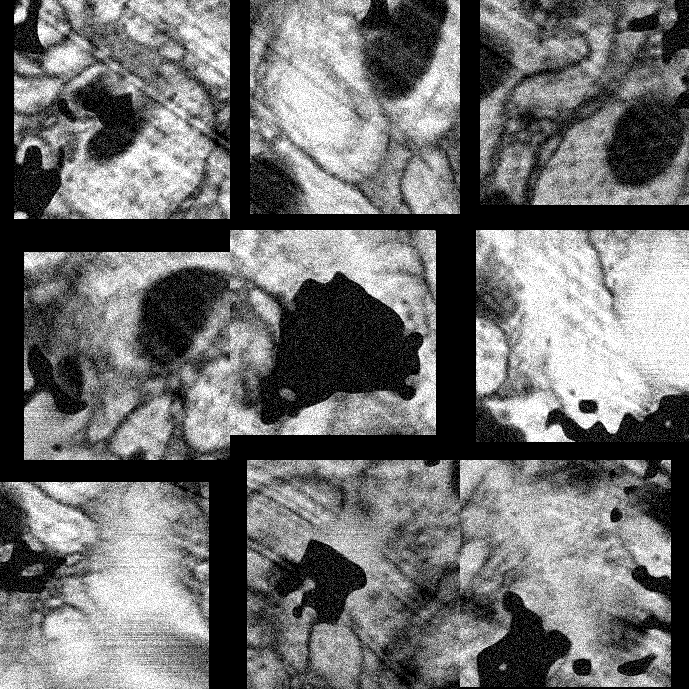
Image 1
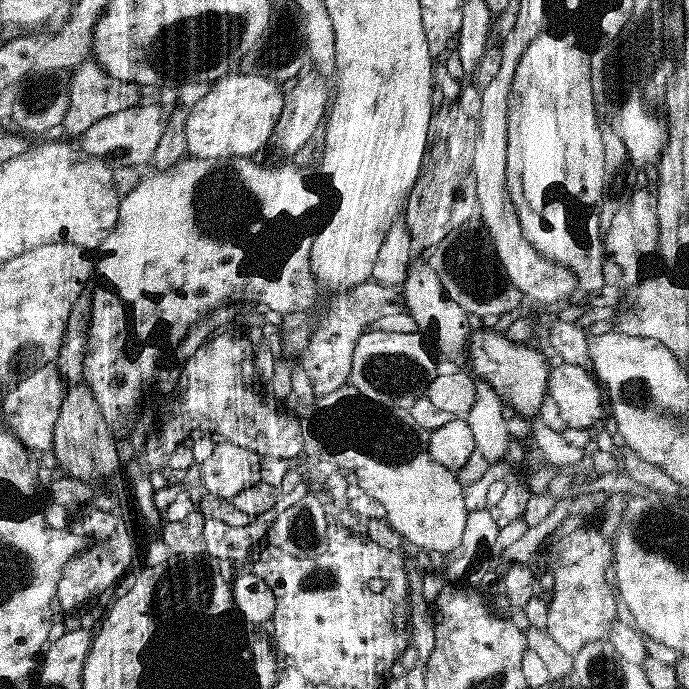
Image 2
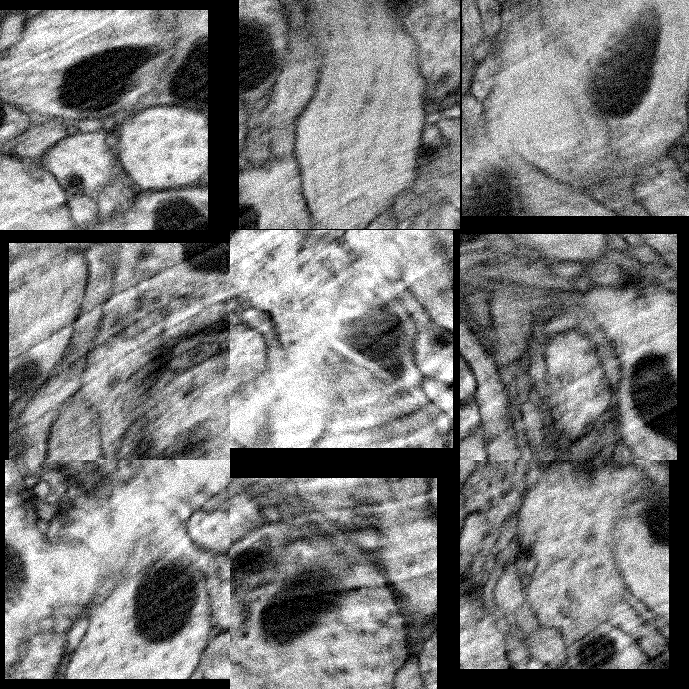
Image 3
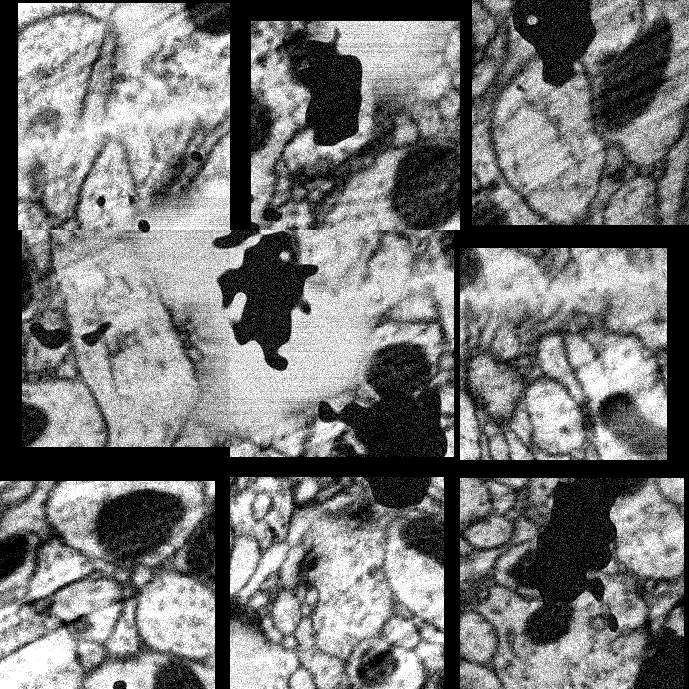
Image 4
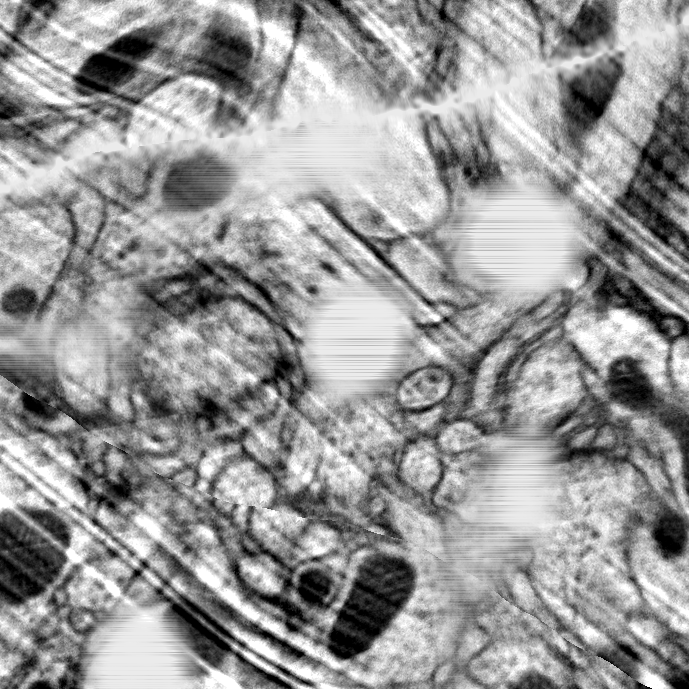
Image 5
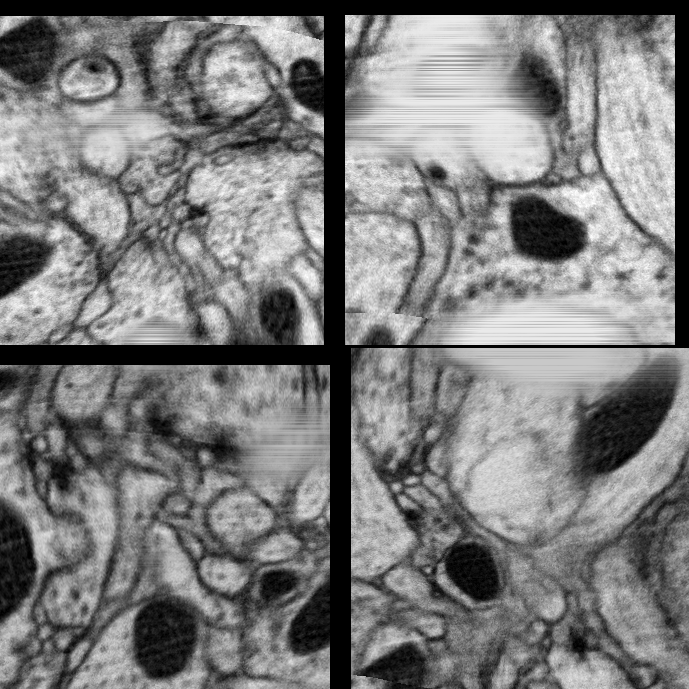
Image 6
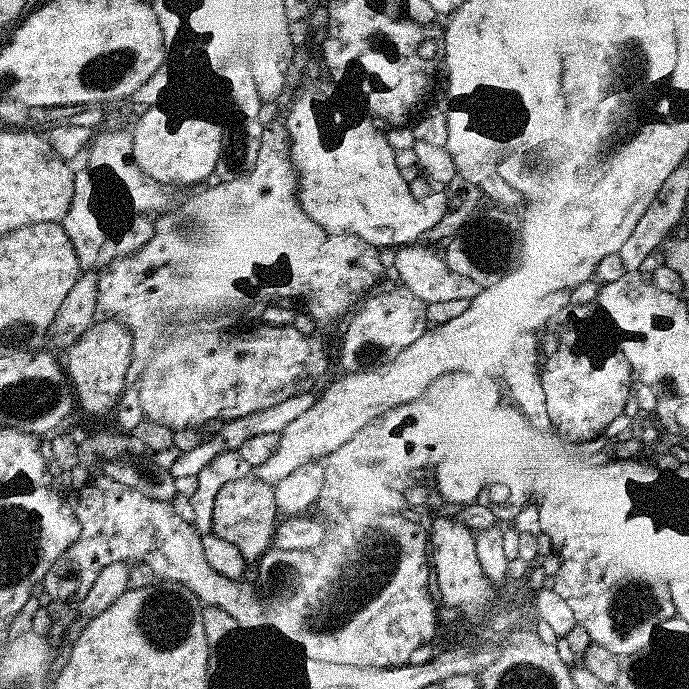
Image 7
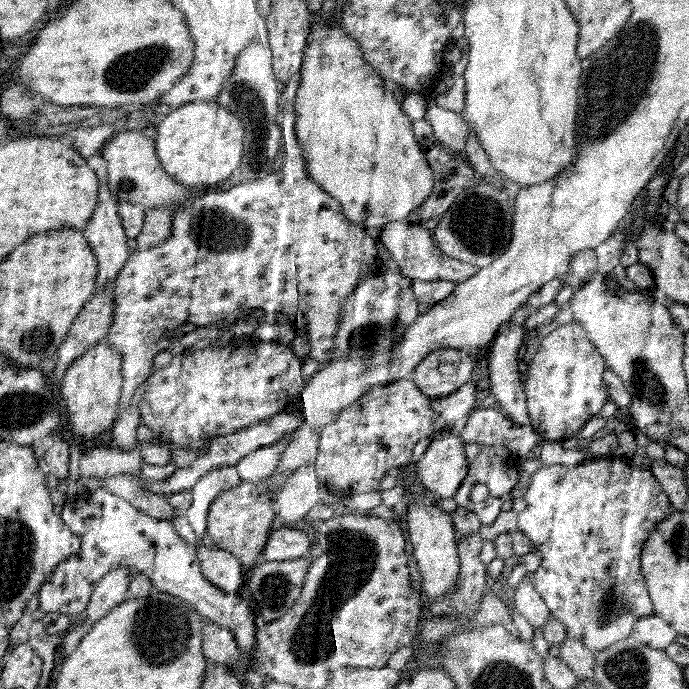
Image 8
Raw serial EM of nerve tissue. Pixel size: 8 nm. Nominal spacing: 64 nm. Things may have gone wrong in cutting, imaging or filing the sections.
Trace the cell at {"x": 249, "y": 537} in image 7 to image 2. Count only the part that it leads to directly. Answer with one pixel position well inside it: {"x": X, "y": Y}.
{"x": 232, "y": 470}

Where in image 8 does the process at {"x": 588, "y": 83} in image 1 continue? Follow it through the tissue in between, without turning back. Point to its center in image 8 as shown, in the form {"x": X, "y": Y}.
{"x": 117, "y": 534}

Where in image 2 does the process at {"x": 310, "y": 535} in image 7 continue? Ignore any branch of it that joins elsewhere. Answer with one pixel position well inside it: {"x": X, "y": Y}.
{"x": 255, "y": 501}

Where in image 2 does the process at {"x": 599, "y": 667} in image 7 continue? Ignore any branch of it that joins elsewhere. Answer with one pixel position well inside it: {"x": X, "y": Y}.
{"x": 559, "y": 662}

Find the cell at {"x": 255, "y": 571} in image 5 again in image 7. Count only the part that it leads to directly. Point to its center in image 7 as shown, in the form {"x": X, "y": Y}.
{"x": 224, "y": 557}

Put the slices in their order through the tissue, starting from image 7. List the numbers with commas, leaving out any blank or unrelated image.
7, 8, 5, 6, 3, 1, 4, 2

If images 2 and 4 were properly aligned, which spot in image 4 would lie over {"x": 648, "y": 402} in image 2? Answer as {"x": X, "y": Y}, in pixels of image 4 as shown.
{"x": 628, "y": 425}

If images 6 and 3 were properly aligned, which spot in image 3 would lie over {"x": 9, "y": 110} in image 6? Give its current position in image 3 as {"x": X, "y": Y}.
{"x": 362, "y": 390}

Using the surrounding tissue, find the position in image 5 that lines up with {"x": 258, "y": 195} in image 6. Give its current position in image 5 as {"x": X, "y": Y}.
{"x": 582, "y": 532}

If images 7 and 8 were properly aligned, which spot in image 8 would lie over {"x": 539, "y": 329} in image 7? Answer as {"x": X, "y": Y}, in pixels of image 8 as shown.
{"x": 520, "y": 329}

